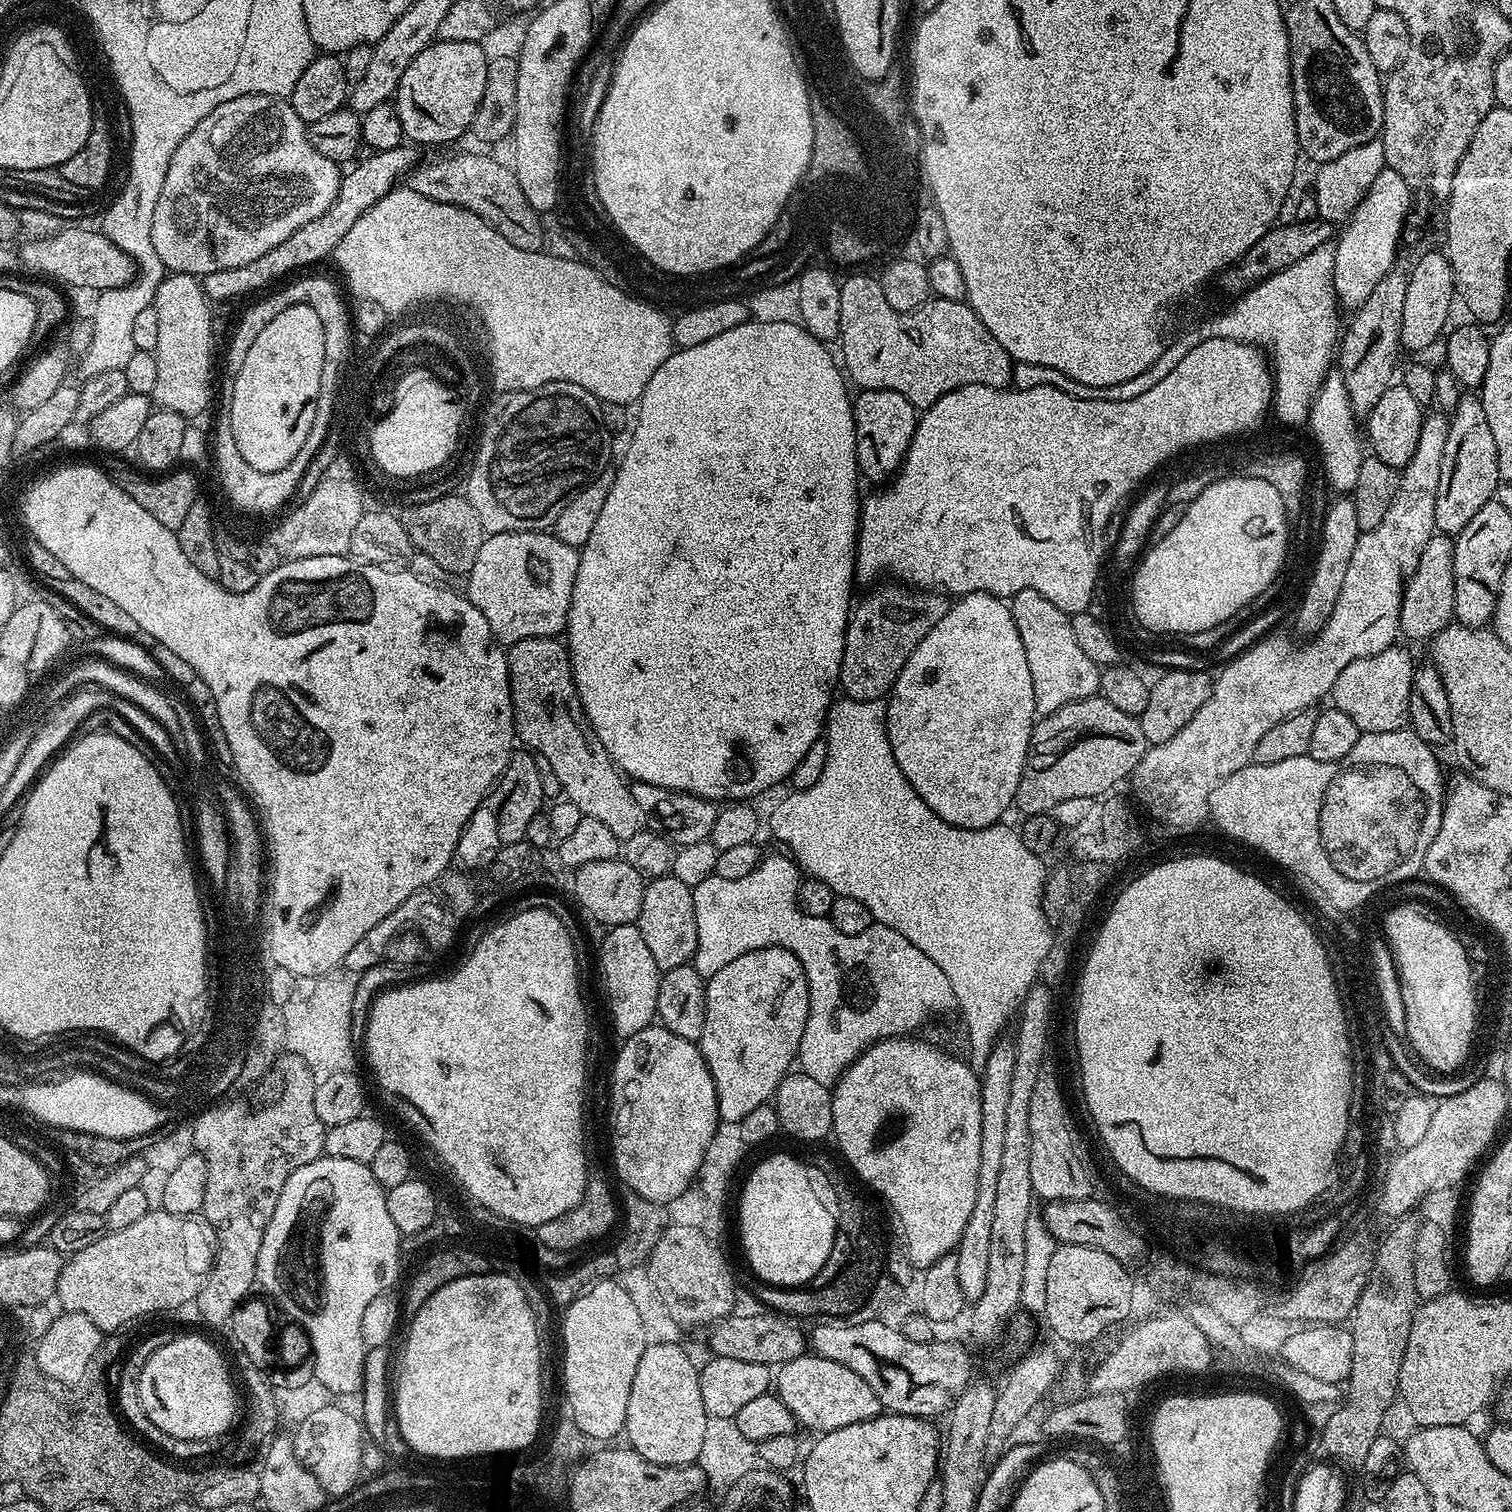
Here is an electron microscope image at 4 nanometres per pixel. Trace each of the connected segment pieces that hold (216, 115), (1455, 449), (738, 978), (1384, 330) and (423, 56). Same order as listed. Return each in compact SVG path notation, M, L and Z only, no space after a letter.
M243 95L241 98L230 99L221 106L215 107L206 118L175 148L171 156L170 166L167 167L166 179L163 182L162 192L158 196L158 203L152 221L152 238L154 248L167 271L190 273L195 276L205 276L224 269L236 269L238 266L254 262L262 258L276 246L280 246L294 231L301 229L307 222L321 217L330 208L338 194L338 186L342 175L339 163L326 158L312 146L307 123L296 114L292 104L283 97L262 95Z
M1464 394L1460 401L1456 404L1456 409L1450 412L1448 421L1448 437L1446 438L1446 454L1442 454L1442 478L1438 478L1438 498L1434 502L1434 522L1436 523L1436 532L1440 534L1455 534L1463 530L1466 522L1470 522L1470 518L1474 518L1474 514L1478 514L1478 510L1482 510L1482 506L1486 506L1486 502L1493 499L1498 486L1498 446L1494 442L1494 433L1490 430L1490 422L1486 422L1486 410L1482 410L1482 402L1479 395Z
M759 948L707 977L704 993L706 1022L698 1047L716 1087L719 1119L739 1124L746 1114L775 1097L777 1086L797 1059L808 1017L806 974L790 950Z
M1393 266L1386 275L1380 279L1366 302L1362 302L1359 308L1351 313L1352 321L1347 321L1342 332L1342 339L1338 344L1338 374L1346 382L1346 390L1350 394L1352 409L1357 417L1367 417L1371 412L1374 402L1386 394L1386 390L1392 387L1396 372L1396 363L1400 360L1402 349L1400 346L1400 331L1402 330L1402 309L1406 302L1406 286L1408 285L1409 269L1407 267Z
M438 40L422 50L402 74L394 97L403 135L421 146L448 144L466 134L485 93L487 69L488 60L480 42Z

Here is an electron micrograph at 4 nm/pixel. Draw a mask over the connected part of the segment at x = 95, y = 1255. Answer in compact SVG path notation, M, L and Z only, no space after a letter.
M150 1210L146 1214L146 1218L142 1218L138 1222L134 1222L131 1226L126 1226L126 1230L118 1230L117 1232L105 1231L103 1236L98 1238L98 1242L94 1242L90 1246L86 1246L86 1250L78 1250L71 1253L64 1260L64 1268L60 1272L60 1277L56 1283L55 1299L60 1300L60 1308L65 1312L77 1312L78 1314L86 1314L86 1318L90 1318L90 1322L94 1322L94 1326L100 1328L101 1333L108 1334L115 1328L120 1328L123 1324L128 1324L131 1320L136 1320L139 1316L148 1316L151 1312L168 1312L171 1308L180 1308L183 1304L191 1305L195 1301L196 1296L202 1290L202 1286L206 1282L206 1278L210 1274L213 1264L216 1263L216 1235L210 1227L203 1215L183 1216L182 1214L170 1214L163 1210Z

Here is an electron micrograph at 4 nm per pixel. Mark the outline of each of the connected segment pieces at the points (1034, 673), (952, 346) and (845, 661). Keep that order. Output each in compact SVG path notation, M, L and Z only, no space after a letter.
M1018 590L1010 598L1010 607L1014 626L1018 626L1018 638L1022 638L1022 650L1026 650L1026 663L1030 666L1030 682L1034 682L1034 706L1037 717L1054 714L1054 710L1062 710L1070 702L1078 702L1082 698L1090 698L1100 691L1101 665L1090 662L1086 654L1074 639L1074 630L1069 613L1058 610L1050 598L1042 598L1038 590Z
M875 275L843 277L840 297L842 318L838 345L844 351L843 367L851 383L857 384L857 389L894 390L905 396L915 408L923 410L938 402L938 398L946 393L955 388L965 388L968 384L1003 389L1012 384L1012 355L1000 345L994 334L990 334L990 330L986 330L984 323L977 318L976 311L964 300L932 298L918 310L899 312L890 306L890 302L886 302L886 297L882 295L882 286Z
M880 588L851 609L838 681L839 691L847 699L884 700L892 691L902 666L906 666L906 658L910 658L914 646L918 646L948 612L950 600L947 595L932 590L916 595L920 596L903 596L896 588Z

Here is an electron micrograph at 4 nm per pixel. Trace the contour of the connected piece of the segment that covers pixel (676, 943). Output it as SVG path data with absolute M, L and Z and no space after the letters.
M669 874L649 879L644 885L642 910L635 923L661 973L674 970L674 966L689 963L698 946L698 918L694 918L692 888Z

